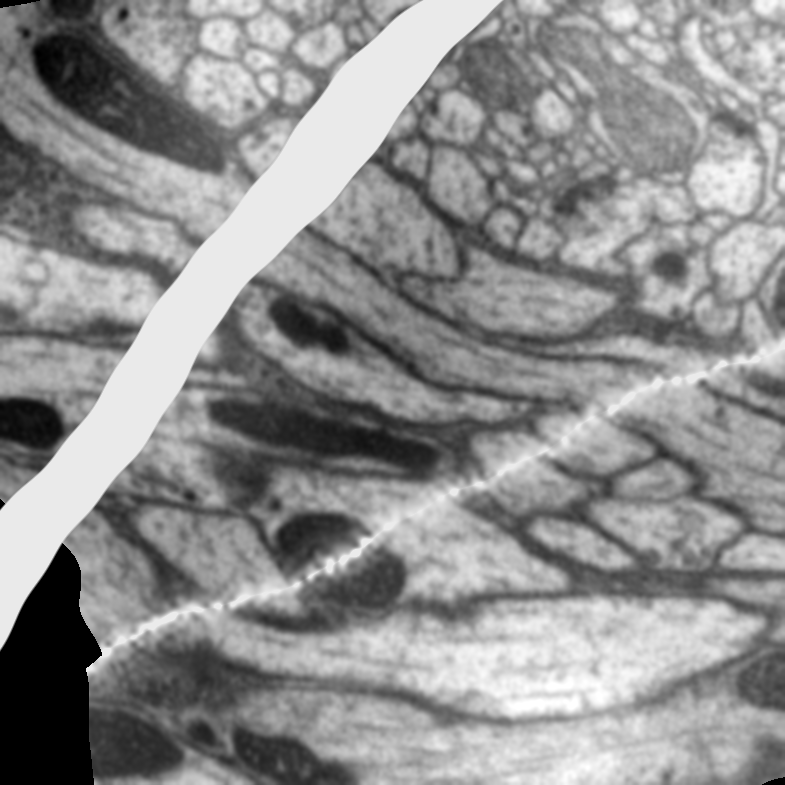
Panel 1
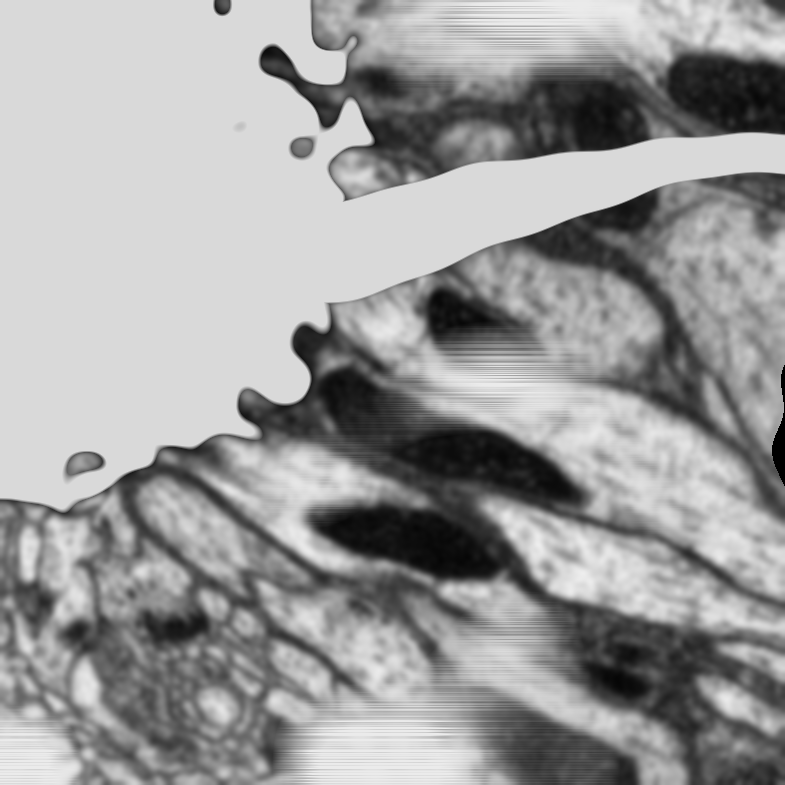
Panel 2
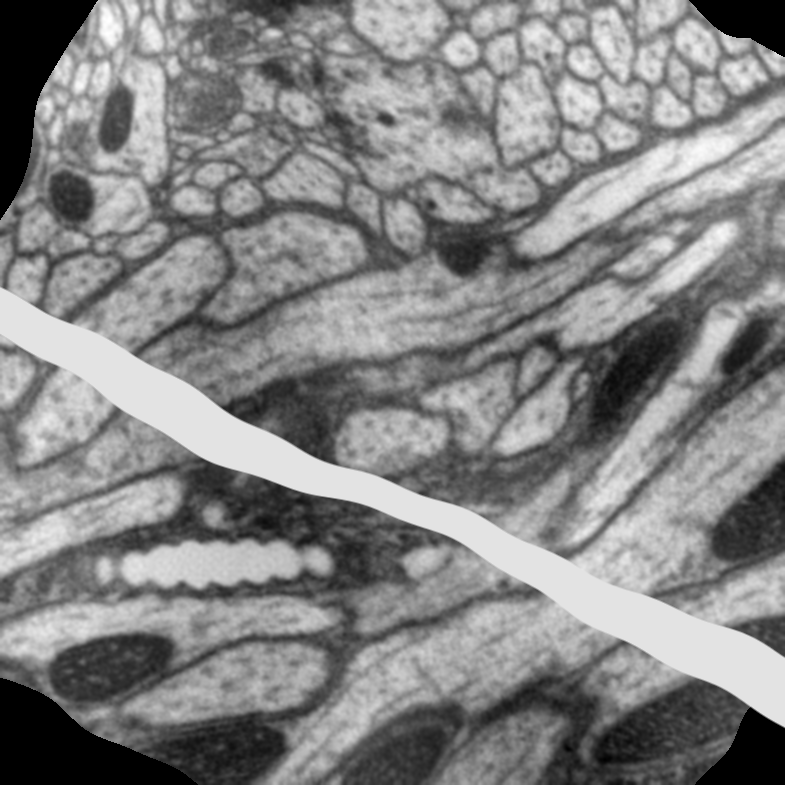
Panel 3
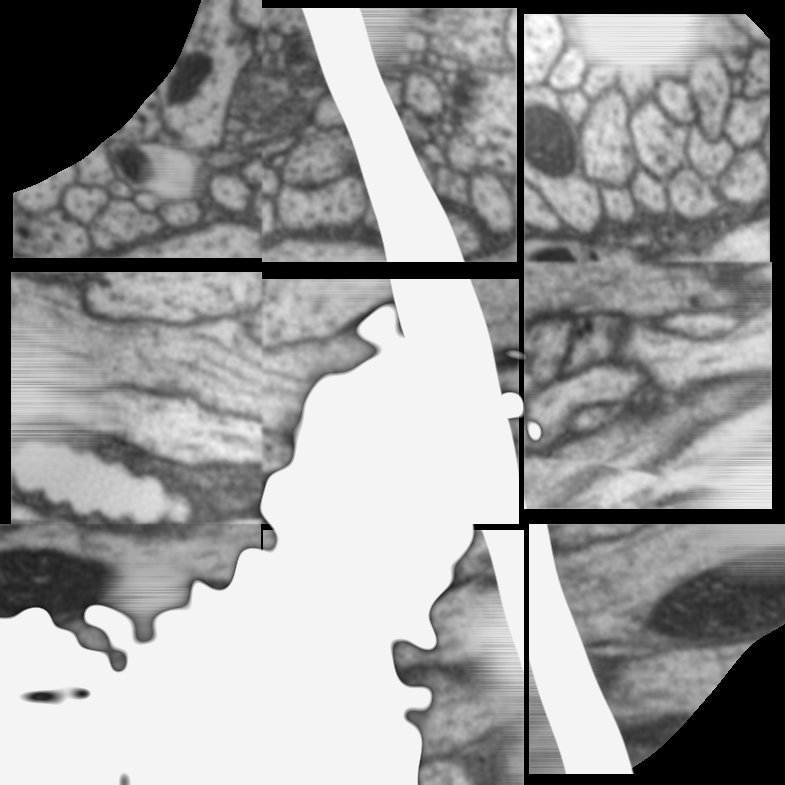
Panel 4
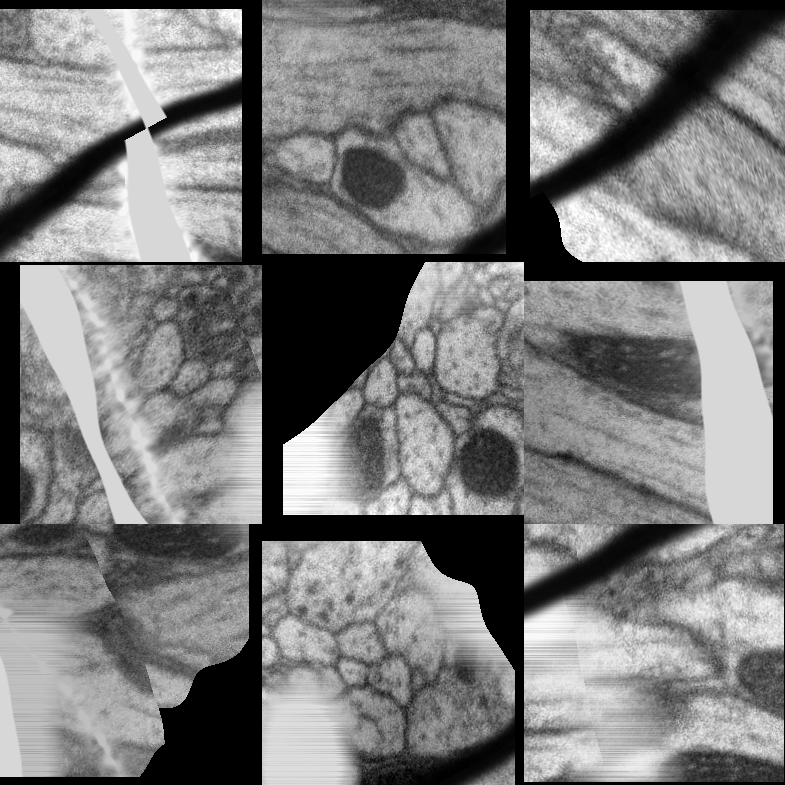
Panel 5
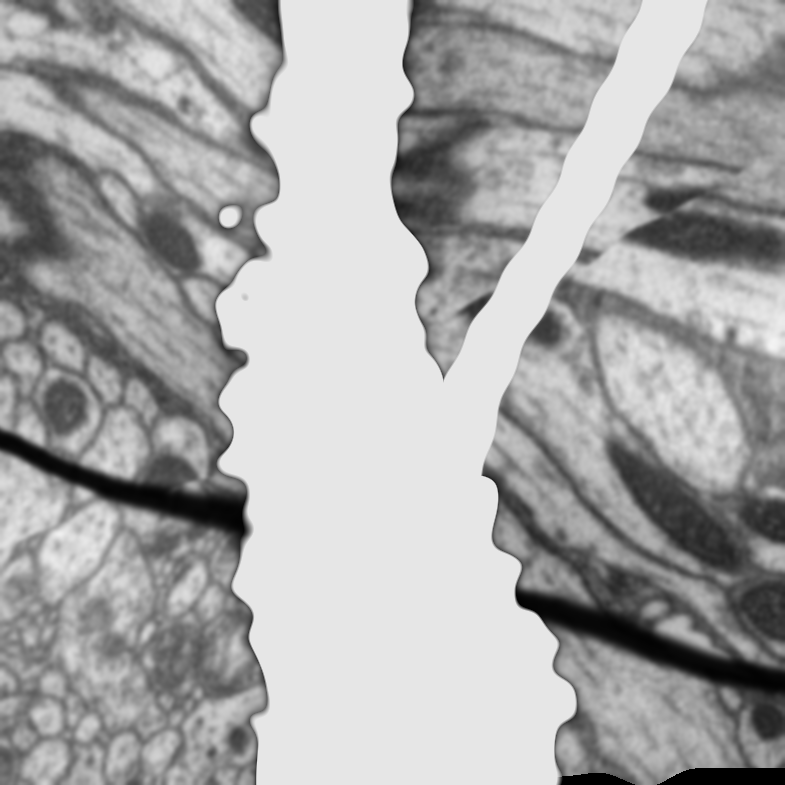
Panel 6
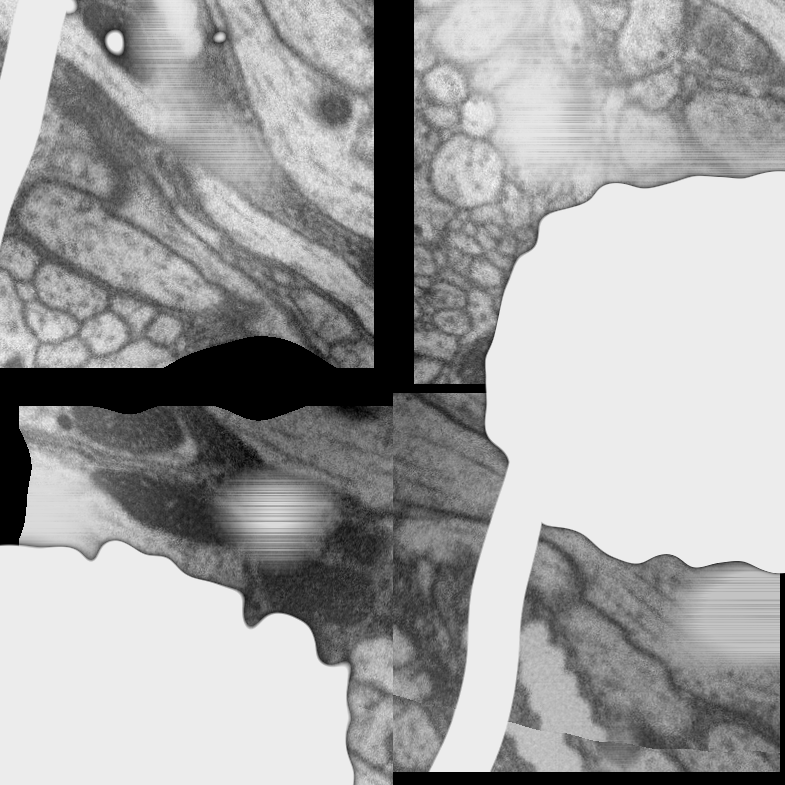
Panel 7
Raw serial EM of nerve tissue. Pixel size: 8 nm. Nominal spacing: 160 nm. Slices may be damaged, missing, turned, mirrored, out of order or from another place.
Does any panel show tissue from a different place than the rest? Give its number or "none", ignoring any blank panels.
none

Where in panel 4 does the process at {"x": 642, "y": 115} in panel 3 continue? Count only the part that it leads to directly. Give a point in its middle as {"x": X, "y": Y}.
{"x": 710, "y": 159}

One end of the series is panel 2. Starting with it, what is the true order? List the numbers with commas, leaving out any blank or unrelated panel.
2, 1, 5, 6, 4, 3, 7

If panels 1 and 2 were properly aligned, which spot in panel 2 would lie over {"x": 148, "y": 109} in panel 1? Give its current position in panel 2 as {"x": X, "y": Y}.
{"x": 520, "y": 748}

